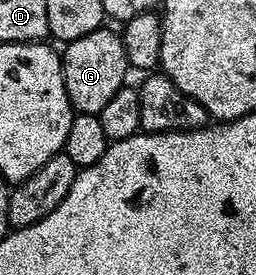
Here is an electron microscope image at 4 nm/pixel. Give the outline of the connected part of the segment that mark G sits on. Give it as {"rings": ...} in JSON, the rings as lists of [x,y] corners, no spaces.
{"rings":[[[103,27],[84,35],[80,39],[69,42],[61,50],[62,70],[64,71],[64,87],[68,91],[68,99],[75,110],[80,113],[98,114],[112,100],[112,95],[120,91],[126,84],[126,52],[121,36],[109,27]]]}

